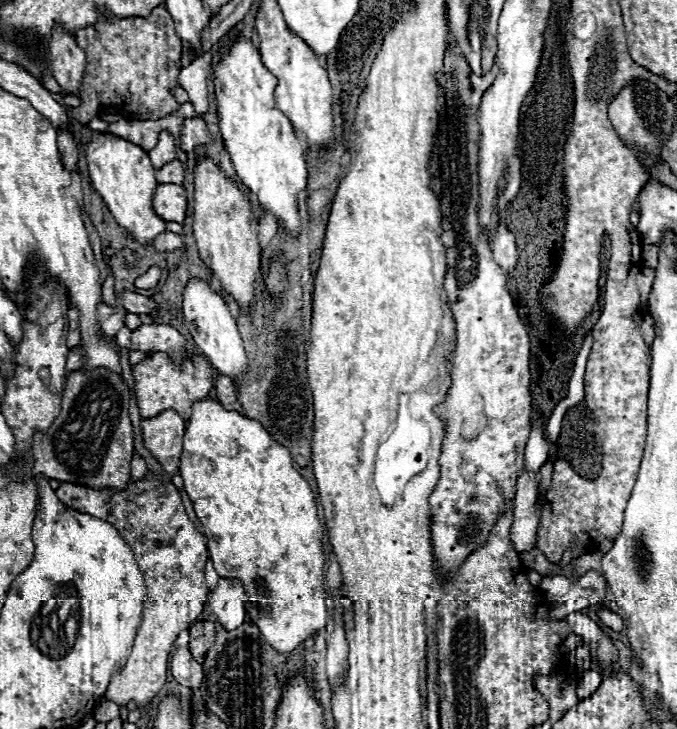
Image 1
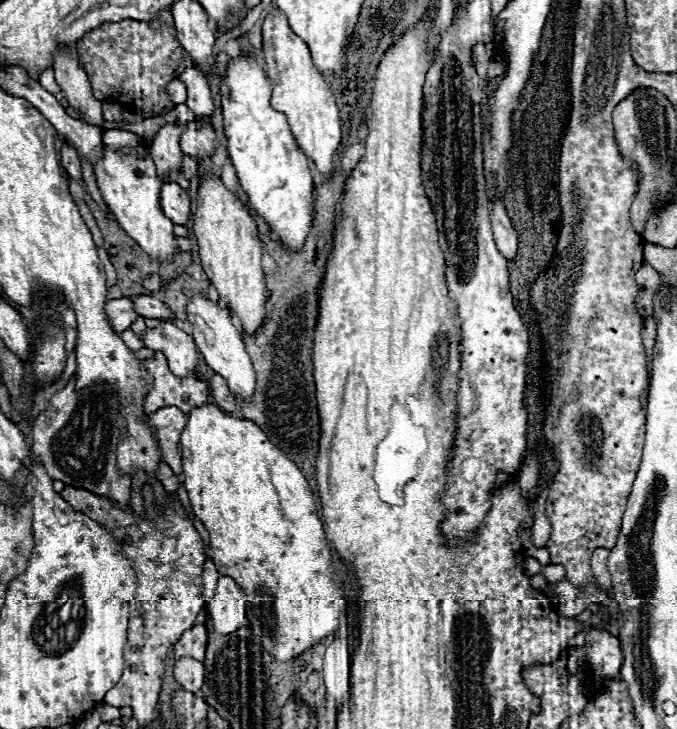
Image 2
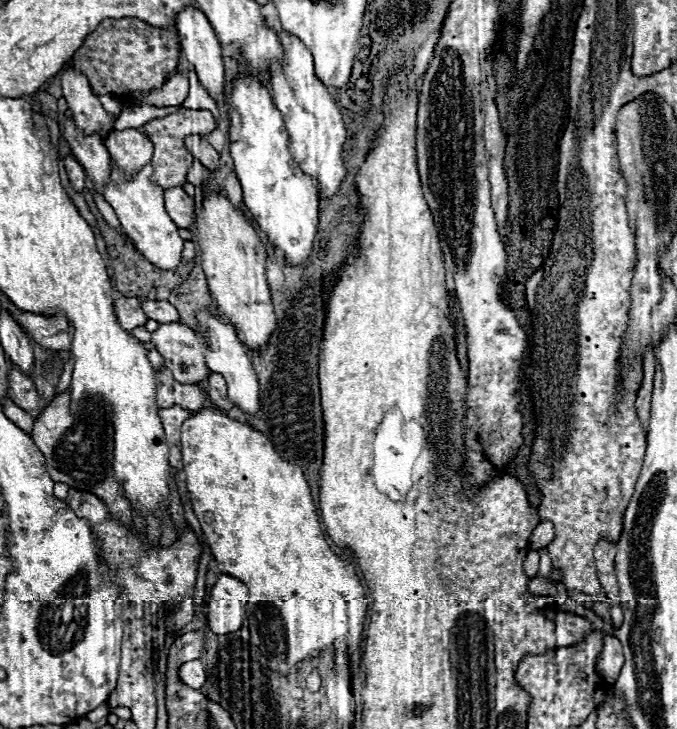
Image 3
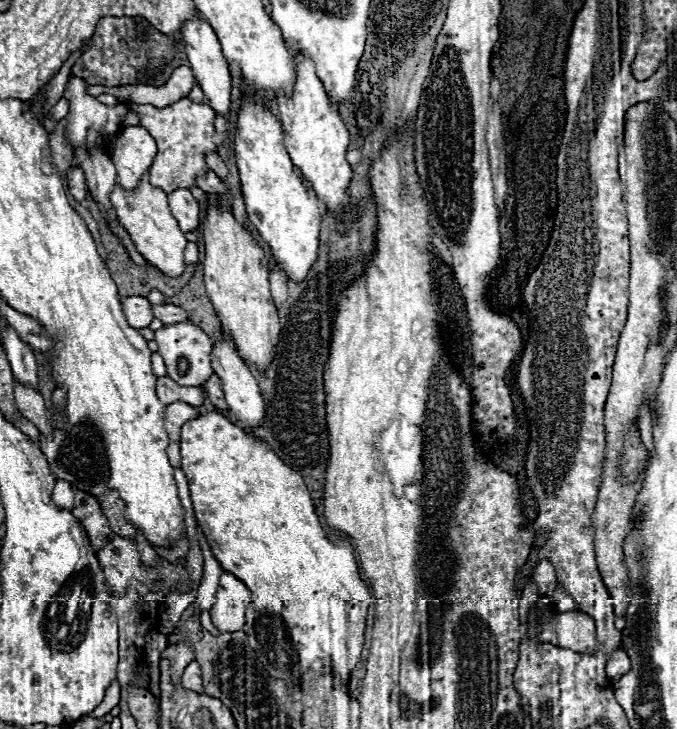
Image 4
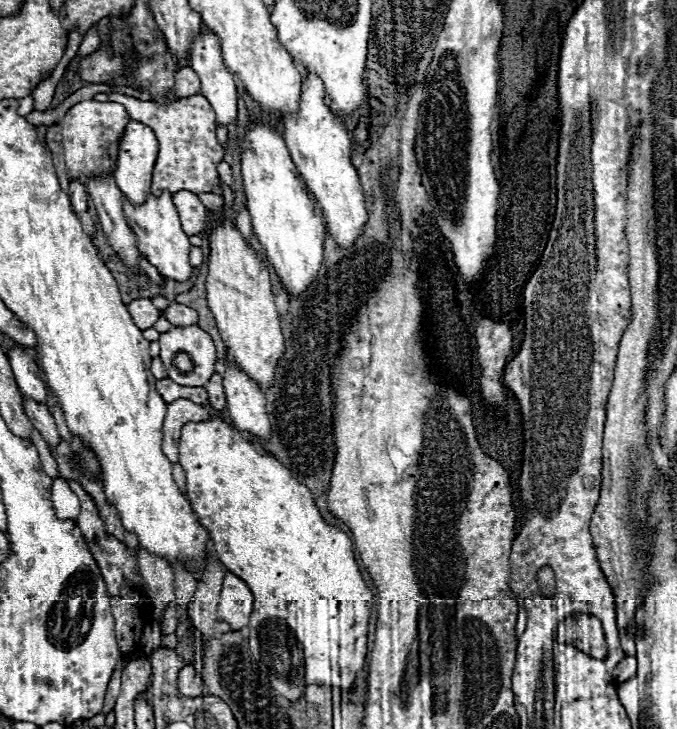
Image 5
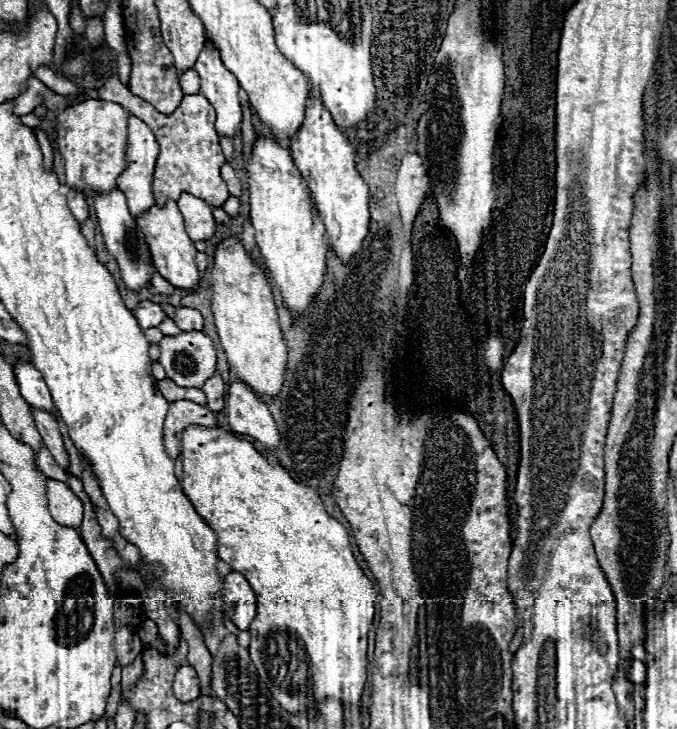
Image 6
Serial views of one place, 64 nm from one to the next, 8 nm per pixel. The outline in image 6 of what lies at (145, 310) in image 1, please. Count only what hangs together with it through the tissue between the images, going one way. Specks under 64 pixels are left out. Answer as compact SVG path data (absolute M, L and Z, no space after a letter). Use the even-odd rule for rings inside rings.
M178 308L174 322L180 330L204 330L204 318L196 308Z

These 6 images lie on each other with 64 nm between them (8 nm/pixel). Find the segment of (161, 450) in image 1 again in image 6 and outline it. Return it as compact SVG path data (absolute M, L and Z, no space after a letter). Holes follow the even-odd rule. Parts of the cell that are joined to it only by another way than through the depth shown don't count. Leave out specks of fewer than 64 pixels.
M192 400L172 402L168 416L166 416L166 422L164 422L164 446L166 446L170 458L180 456L182 432L188 426L216 428L218 420L216 420L216 414L212 410L208 410L204 404L196 404Z

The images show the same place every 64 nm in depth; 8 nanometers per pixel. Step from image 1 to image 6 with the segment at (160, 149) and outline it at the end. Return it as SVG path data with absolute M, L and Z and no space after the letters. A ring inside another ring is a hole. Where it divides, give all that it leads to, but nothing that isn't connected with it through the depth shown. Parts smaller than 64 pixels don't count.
M112 72L108 80L104 82L102 88L96 90L100 100L110 100L122 104L126 110L136 114L140 120L144 120L150 130L154 132L158 144L160 144L160 154L156 160L154 168L154 198L158 206L164 206L168 200L178 200L180 194L194 194L202 200L206 200L210 206L222 206L226 202L228 188L220 176L220 168L226 162L222 148L220 148L220 138L214 130L214 120L216 112L212 110L210 102L200 96L200 94L190 94L184 96L182 104L172 112L172 114L162 114L158 112L152 104L136 98L130 94L126 86L120 84L118 72Z

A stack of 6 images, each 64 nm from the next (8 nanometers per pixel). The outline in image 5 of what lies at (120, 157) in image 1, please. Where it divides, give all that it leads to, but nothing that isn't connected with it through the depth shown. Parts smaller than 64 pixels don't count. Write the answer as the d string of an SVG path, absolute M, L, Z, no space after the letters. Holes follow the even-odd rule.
M164 192L162 196L148 196L148 200L142 206L130 206L128 200L124 200L124 216L128 218L128 224L138 236L140 252L148 258L150 264L158 268L158 272L166 278L172 278L176 282L188 282L192 278L192 264L190 264L190 248L188 236L184 234L178 218L178 210L172 202L172 196Z

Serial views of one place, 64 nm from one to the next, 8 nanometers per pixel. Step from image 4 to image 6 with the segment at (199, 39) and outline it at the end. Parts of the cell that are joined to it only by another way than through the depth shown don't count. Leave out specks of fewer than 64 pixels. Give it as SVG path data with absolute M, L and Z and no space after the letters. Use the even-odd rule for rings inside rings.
M206 42L204 50L198 54L194 70L202 78L202 94L216 108L216 132L234 140L242 126L242 108L238 98L238 82L230 70L220 60L220 54L212 42Z

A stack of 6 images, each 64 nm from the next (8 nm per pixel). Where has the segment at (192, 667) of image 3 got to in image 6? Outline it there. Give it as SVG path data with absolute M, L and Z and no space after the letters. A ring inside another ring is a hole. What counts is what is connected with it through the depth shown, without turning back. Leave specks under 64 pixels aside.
M180 666L174 678L174 696L180 702L190 702L196 700L200 696L200 688L198 688L198 678L196 678L196 670L192 666Z

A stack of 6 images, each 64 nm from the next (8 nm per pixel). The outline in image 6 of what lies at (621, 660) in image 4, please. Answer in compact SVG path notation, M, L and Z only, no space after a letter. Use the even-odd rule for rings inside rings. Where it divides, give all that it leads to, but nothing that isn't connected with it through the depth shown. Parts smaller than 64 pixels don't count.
M634 660L630 670L628 670L628 676L636 682L636 684L646 684L646 666L640 662L640 660Z

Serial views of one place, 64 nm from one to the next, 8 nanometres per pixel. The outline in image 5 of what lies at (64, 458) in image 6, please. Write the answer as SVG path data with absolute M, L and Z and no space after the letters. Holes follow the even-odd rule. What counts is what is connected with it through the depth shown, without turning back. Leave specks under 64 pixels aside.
M24 398L24 410L26 410L32 426L44 436L48 446L56 448L60 444L60 436L58 436L58 430L56 430L56 424L54 424L54 418L52 418L48 406Z

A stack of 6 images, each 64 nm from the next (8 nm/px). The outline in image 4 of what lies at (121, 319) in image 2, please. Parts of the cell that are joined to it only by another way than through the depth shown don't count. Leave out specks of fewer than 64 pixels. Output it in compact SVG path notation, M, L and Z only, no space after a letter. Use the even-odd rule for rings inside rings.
M122 298L122 310L132 328L148 328L154 320L148 298Z

